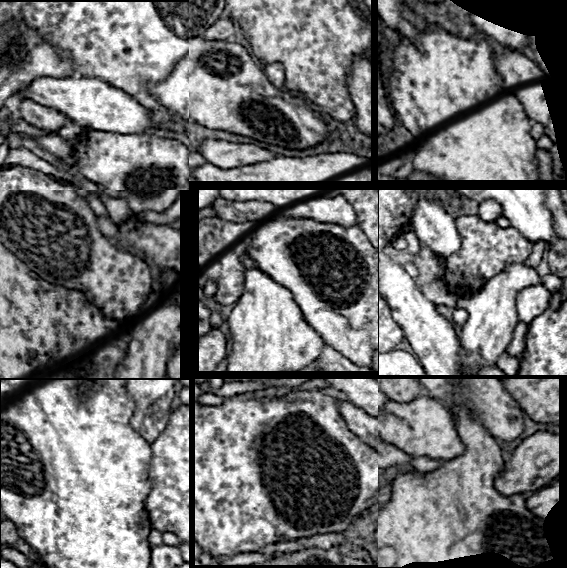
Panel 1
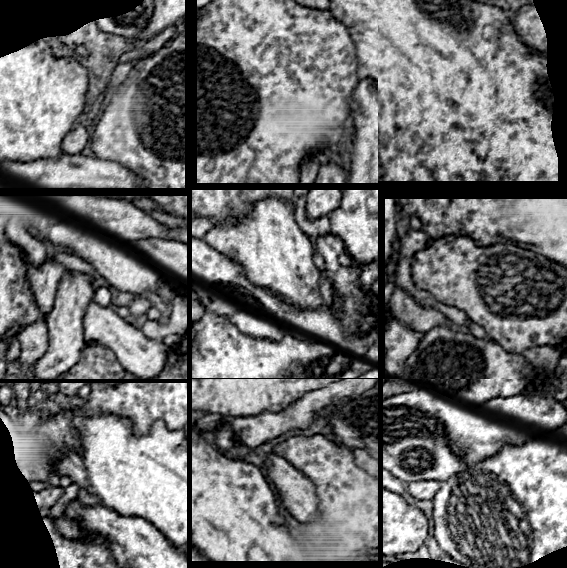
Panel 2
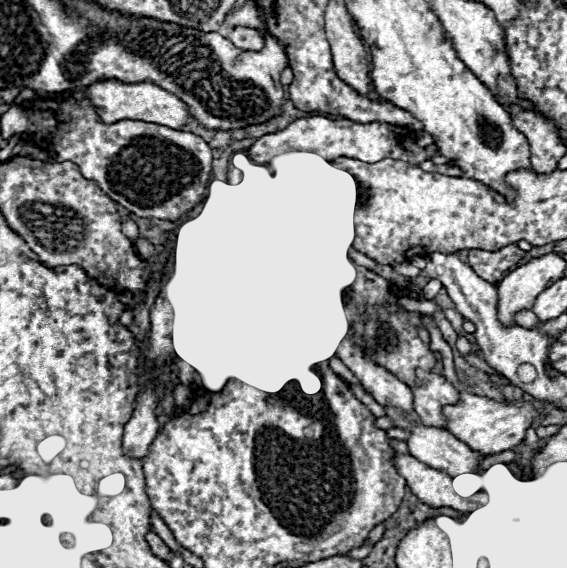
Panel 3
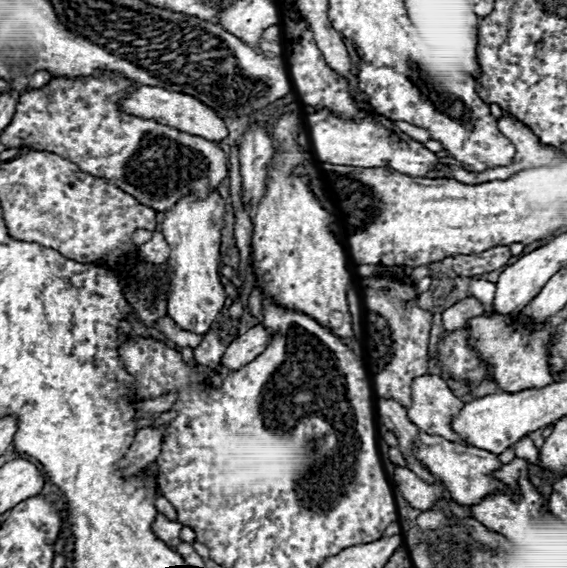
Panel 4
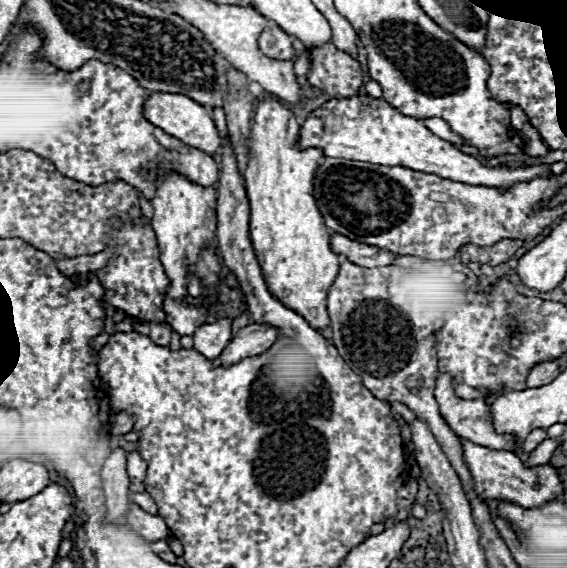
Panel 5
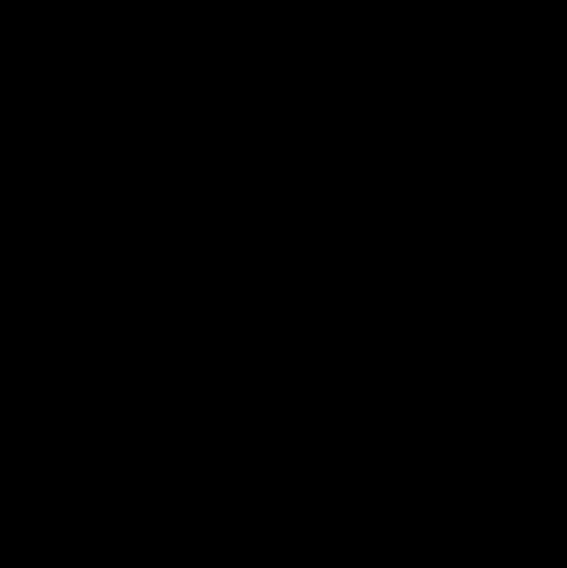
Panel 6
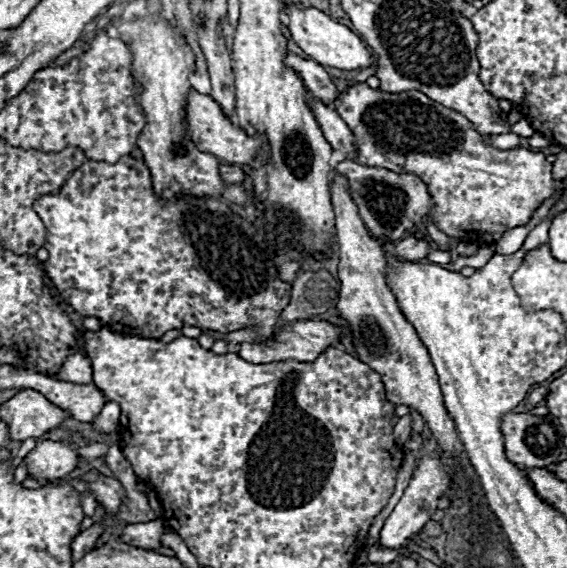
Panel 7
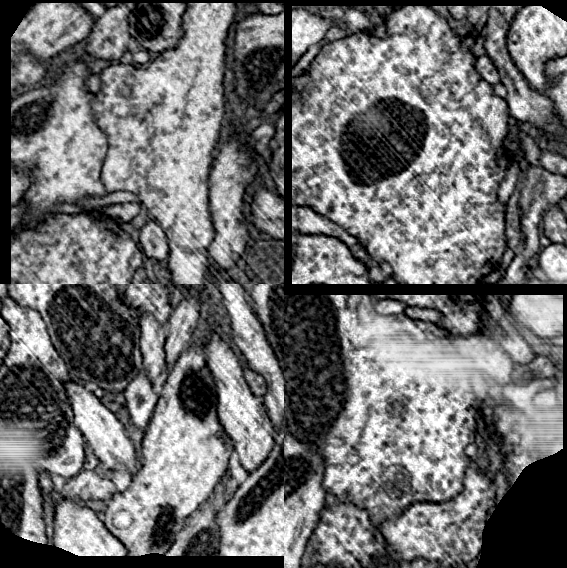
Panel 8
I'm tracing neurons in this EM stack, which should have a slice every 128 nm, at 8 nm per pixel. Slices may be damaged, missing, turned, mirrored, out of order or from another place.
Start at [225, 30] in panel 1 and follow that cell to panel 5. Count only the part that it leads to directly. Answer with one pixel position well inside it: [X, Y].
[274, 42]

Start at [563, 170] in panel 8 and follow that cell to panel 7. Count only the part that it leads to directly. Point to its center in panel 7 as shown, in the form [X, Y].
[149, 535]

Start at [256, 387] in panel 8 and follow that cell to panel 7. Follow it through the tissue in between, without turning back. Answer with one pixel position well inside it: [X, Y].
[230, 174]

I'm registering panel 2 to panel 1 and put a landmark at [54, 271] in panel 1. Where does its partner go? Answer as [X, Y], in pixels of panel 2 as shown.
[508, 254]

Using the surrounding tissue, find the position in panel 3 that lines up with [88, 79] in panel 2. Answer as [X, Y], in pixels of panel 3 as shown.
[382, 554]

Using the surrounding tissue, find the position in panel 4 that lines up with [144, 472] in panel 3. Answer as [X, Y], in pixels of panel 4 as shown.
[158, 469]

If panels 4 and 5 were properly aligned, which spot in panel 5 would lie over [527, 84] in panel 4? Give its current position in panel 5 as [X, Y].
[540, 81]

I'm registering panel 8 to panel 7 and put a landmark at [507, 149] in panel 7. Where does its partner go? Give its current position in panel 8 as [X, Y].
[33, 281]

